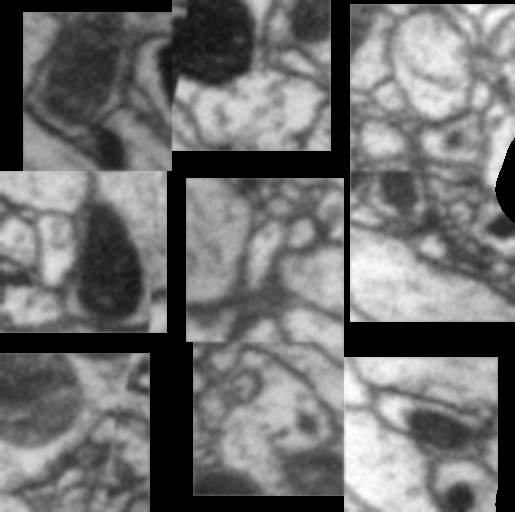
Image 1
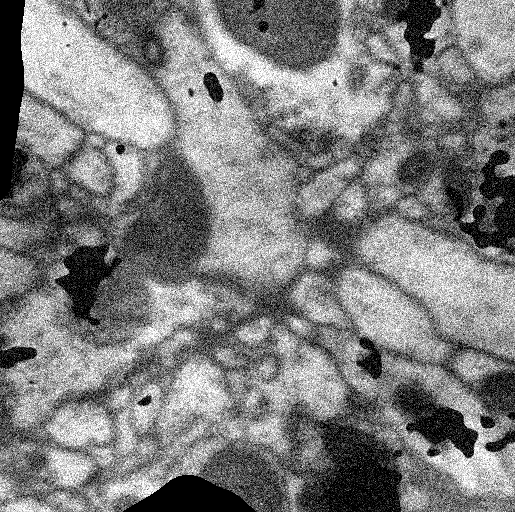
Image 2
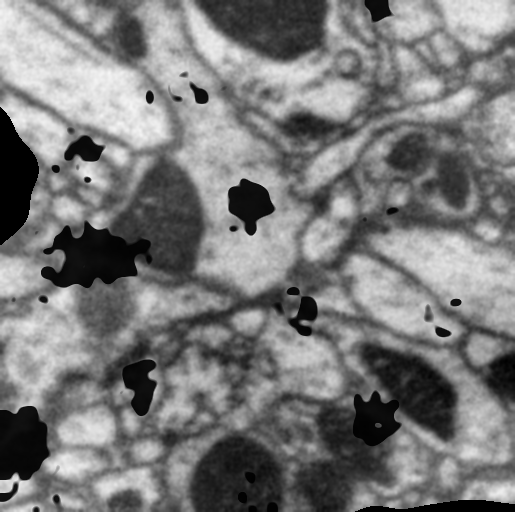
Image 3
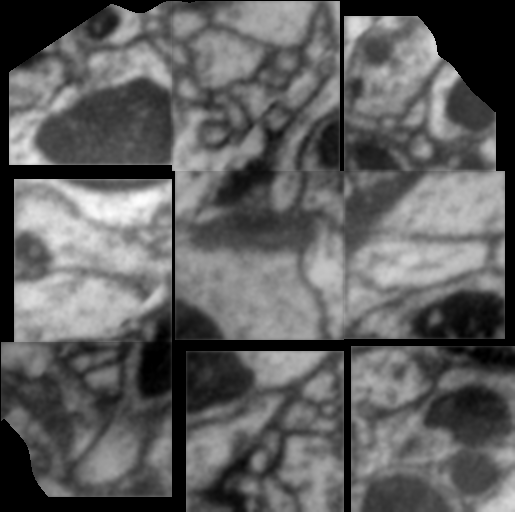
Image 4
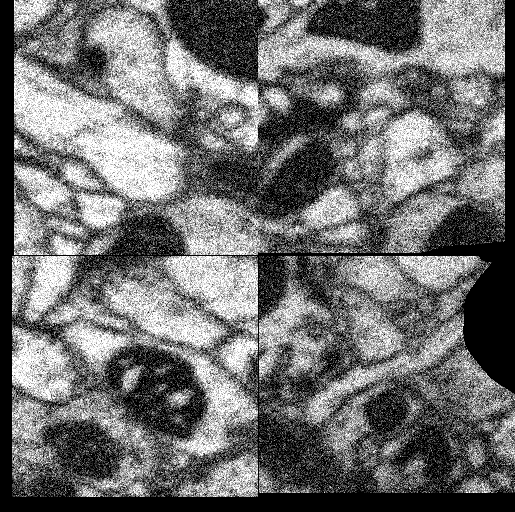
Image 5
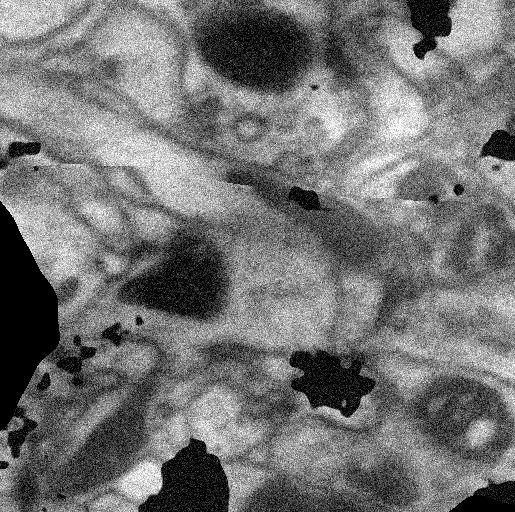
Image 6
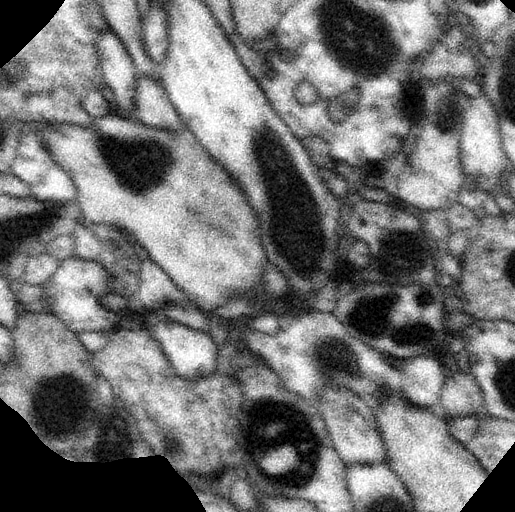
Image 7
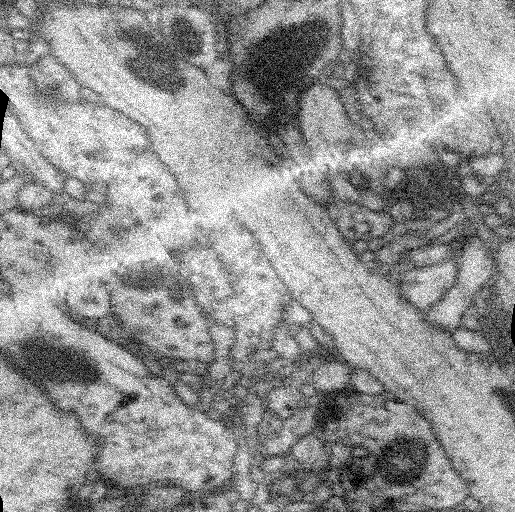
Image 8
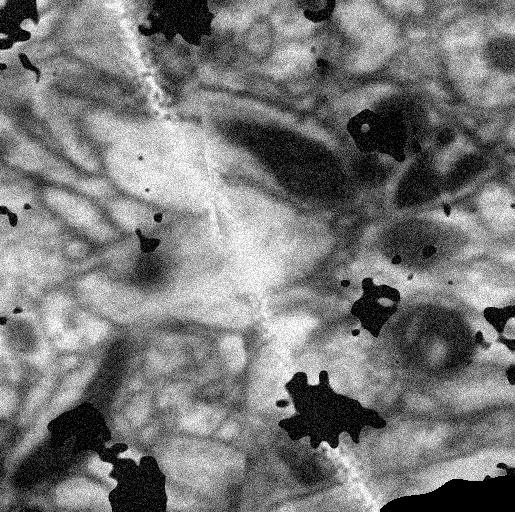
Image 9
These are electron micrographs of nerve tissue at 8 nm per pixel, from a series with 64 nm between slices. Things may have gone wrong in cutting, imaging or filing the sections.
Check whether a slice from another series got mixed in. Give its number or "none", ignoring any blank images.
8

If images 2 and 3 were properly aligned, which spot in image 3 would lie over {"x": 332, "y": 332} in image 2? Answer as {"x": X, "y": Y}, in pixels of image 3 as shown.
{"x": 332, "y": 317}

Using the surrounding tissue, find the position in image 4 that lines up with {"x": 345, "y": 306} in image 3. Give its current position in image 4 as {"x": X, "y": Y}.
{"x": 368, "y": 301}

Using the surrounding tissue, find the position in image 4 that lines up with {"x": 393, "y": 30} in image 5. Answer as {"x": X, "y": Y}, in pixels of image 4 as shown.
{"x": 221, "y": 384}

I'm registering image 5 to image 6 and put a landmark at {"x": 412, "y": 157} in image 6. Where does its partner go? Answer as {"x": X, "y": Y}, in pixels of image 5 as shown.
{"x": 381, "y": 381}

